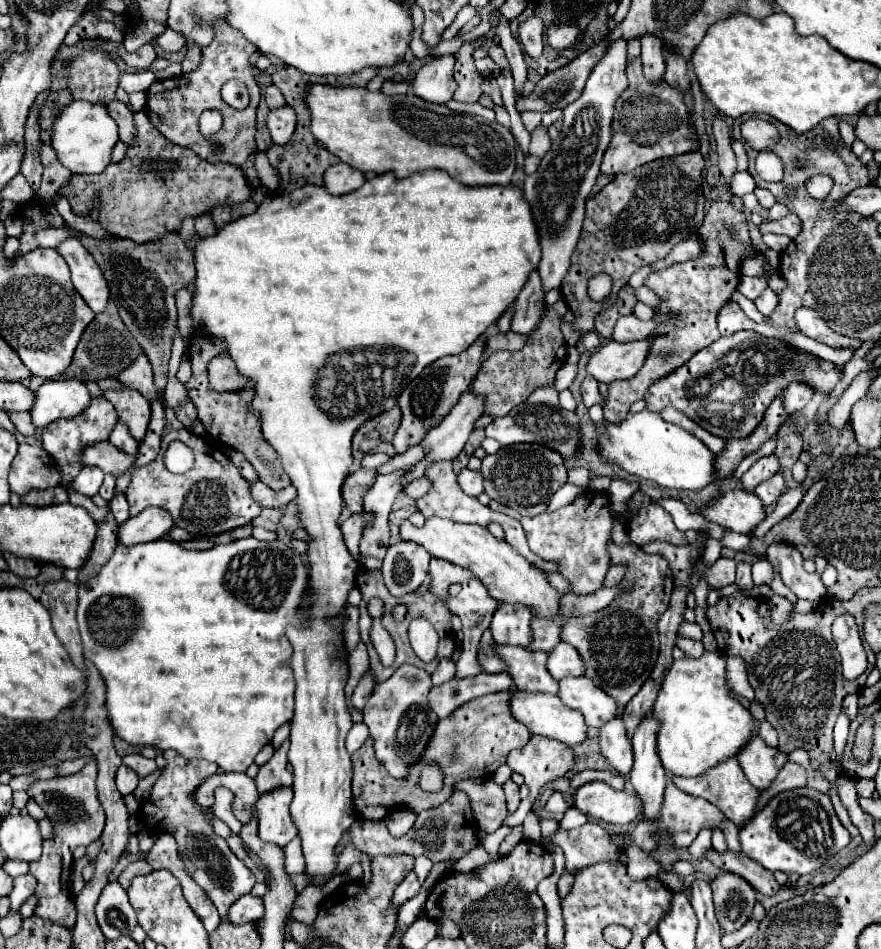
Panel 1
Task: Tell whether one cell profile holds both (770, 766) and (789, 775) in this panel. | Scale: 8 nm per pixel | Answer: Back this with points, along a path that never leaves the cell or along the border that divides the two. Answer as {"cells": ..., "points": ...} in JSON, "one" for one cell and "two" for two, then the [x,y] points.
{"cells":"two","points":[[761,791],[767,791],[768,788],[771,788],[772,782],[778,776],[778,772],[788,761]]}

